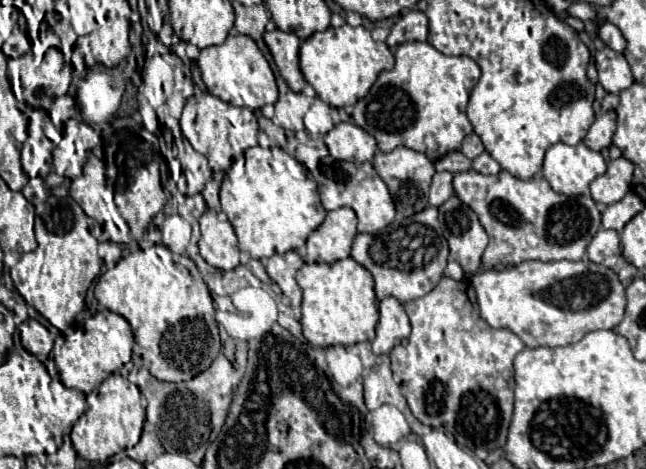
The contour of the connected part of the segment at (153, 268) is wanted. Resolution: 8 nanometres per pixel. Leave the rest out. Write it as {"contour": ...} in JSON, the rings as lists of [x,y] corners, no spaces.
{"contour":[[[154,245],[152,248],[132,252],[124,256],[112,270],[104,272],[95,282],[94,296],[98,301],[95,314],[102,310],[112,310],[124,316],[134,332],[136,342],[150,354],[150,374],[162,382],[184,382],[200,372],[204,372],[220,352],[218,324],[214,320],[214,306],[208,286],[204,284],[196,264],[186,254],[174,254],[166,246]]]}

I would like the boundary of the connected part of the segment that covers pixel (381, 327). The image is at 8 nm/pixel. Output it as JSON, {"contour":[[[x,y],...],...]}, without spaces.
{"contour":[[[396,298],[380,300],[380,322],[376,326],[376,338],[372,342],[374,354],[388,354],[396,344],[410,336],[410,322],[404,306]]]}

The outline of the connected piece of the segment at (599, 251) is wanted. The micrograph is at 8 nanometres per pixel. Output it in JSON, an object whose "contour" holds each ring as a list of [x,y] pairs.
{"contour":[[[598,230],[588,246],[588,258],[600,264],[606,256],[620,252],[620,238],[614,230]]]}

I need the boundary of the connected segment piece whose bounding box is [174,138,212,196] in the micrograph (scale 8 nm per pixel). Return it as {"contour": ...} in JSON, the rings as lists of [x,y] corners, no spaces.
{"contour":[[[176,138],[174,144],[178,148],[178,160],[186,178],[187,195],[194,196],[204,190],[208,180],[212,178],[212,170],[208,160],[202,154],[198,154],[184,138]]]}

